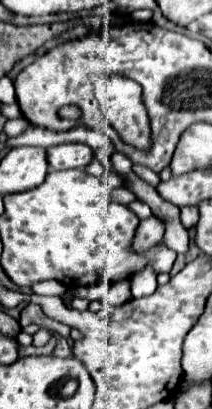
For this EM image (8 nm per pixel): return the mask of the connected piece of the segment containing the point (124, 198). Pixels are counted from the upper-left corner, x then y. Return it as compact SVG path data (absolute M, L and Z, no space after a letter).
M115 188L111 192L111 200L119 202L119 204L129 204L129 202L135 200L135 194L131 190L127 190L127 188Z

